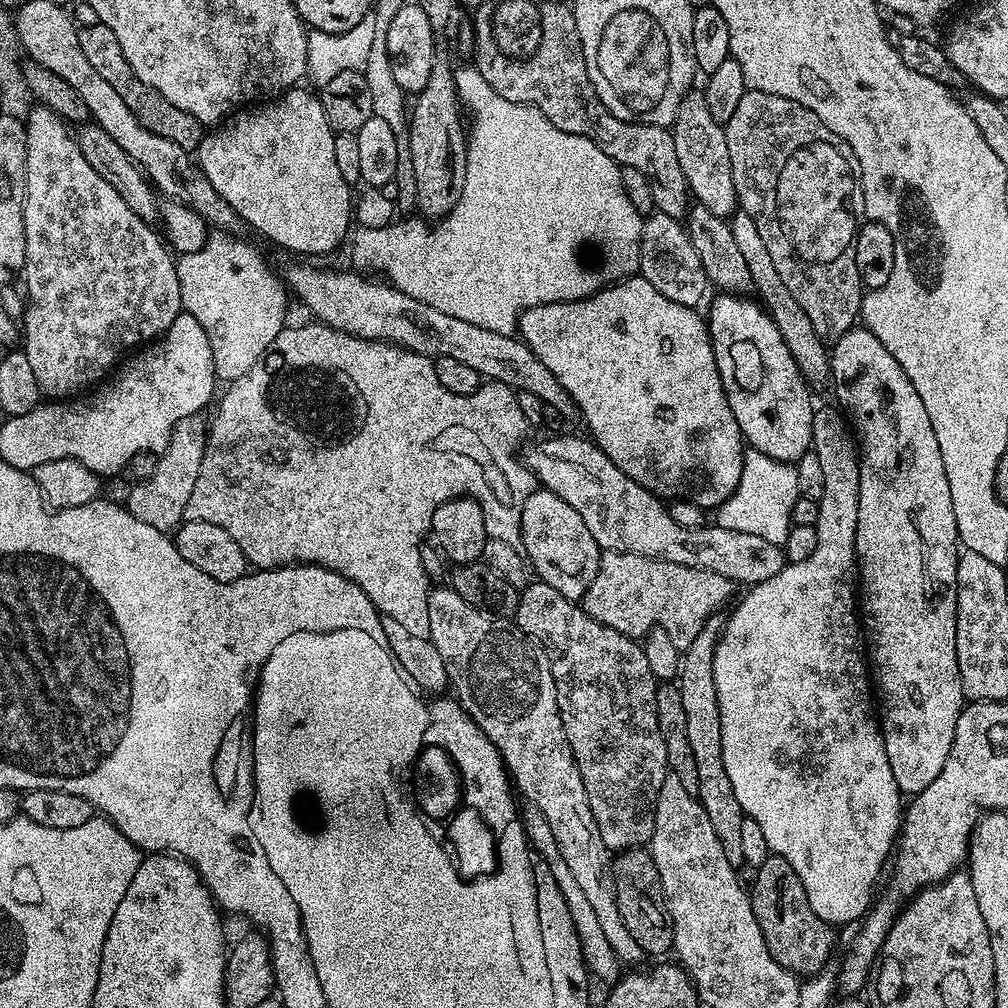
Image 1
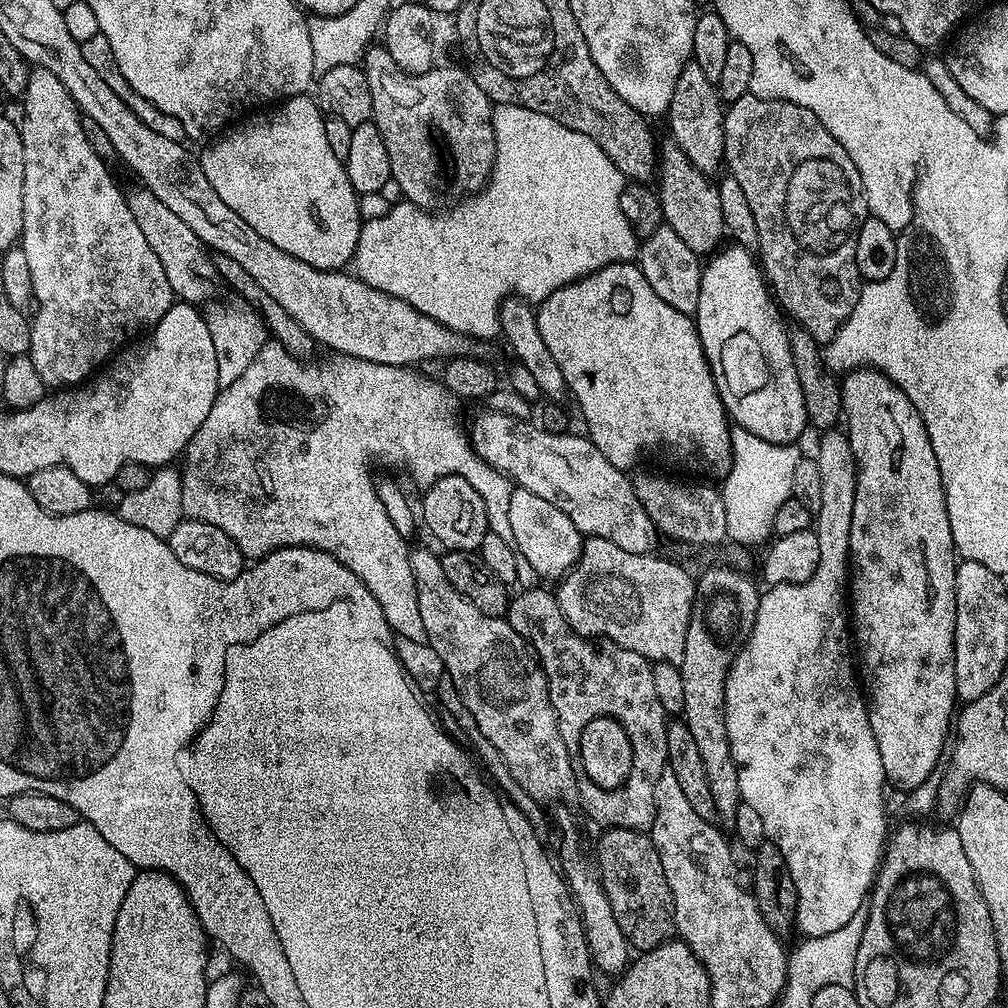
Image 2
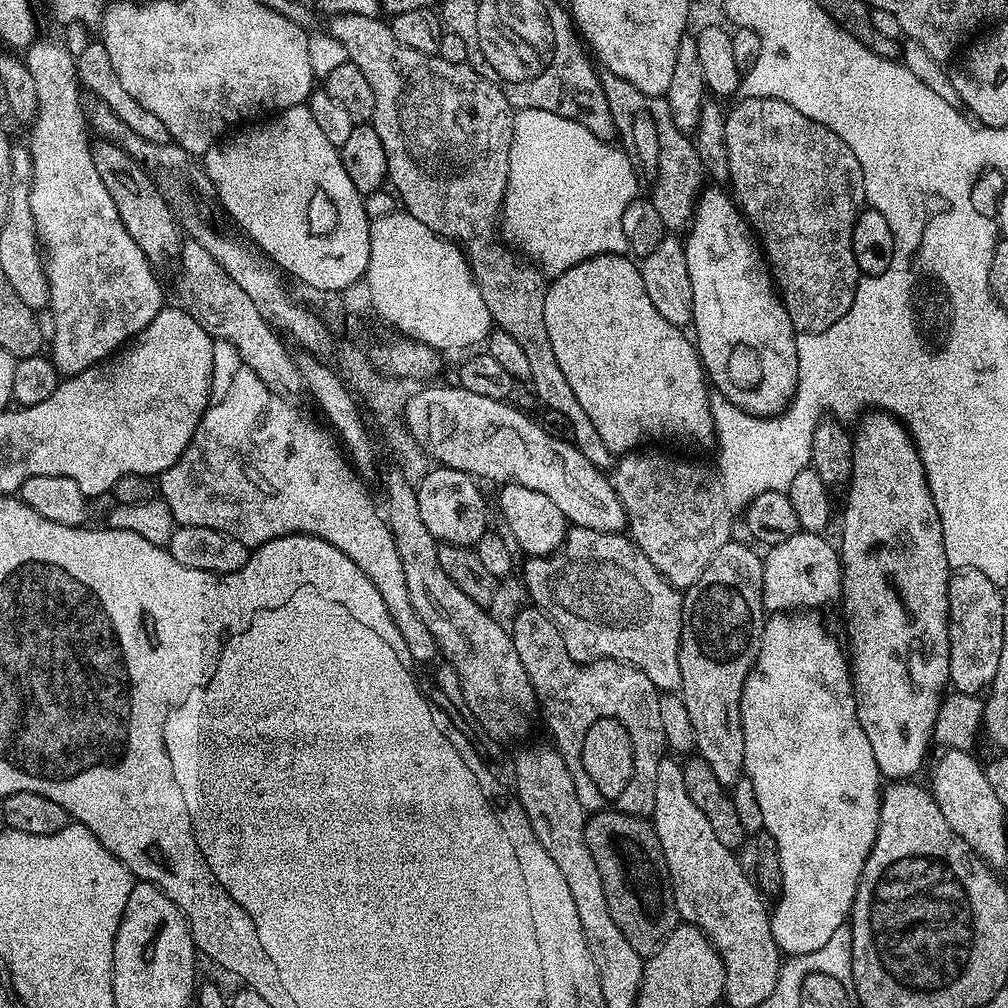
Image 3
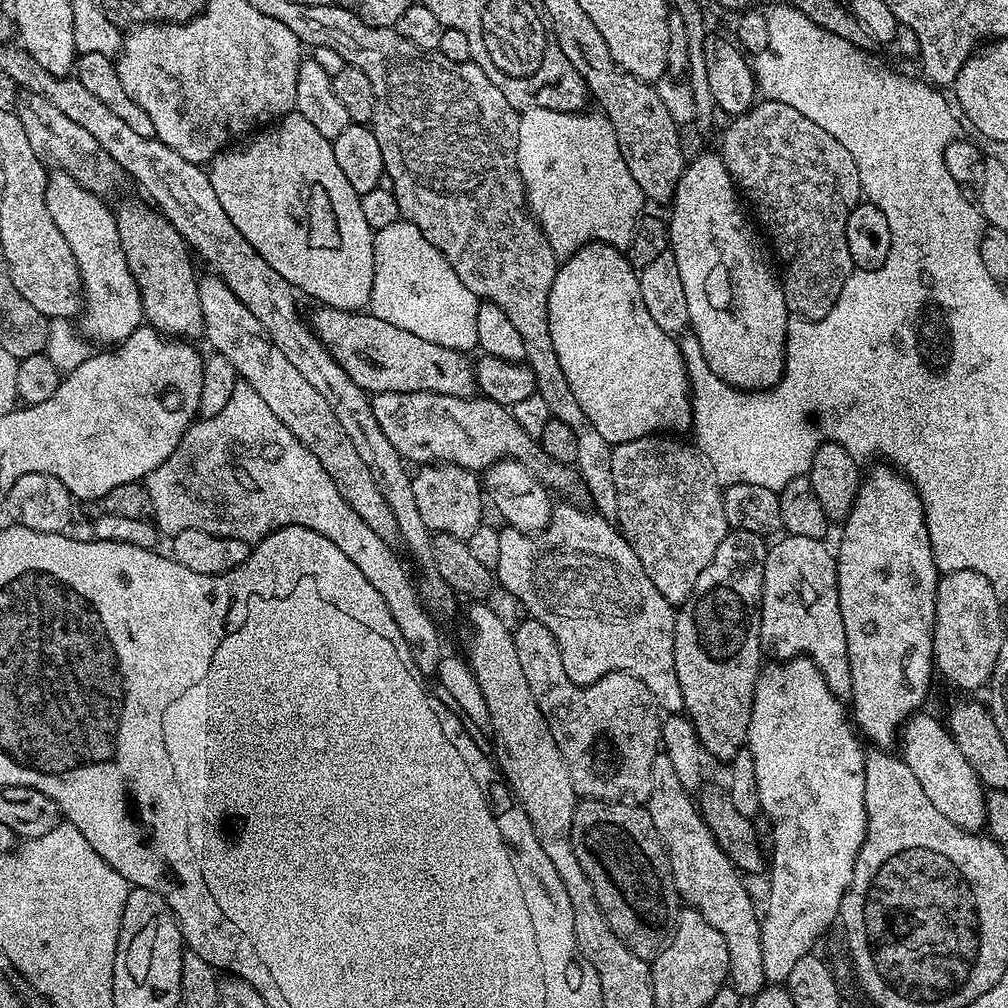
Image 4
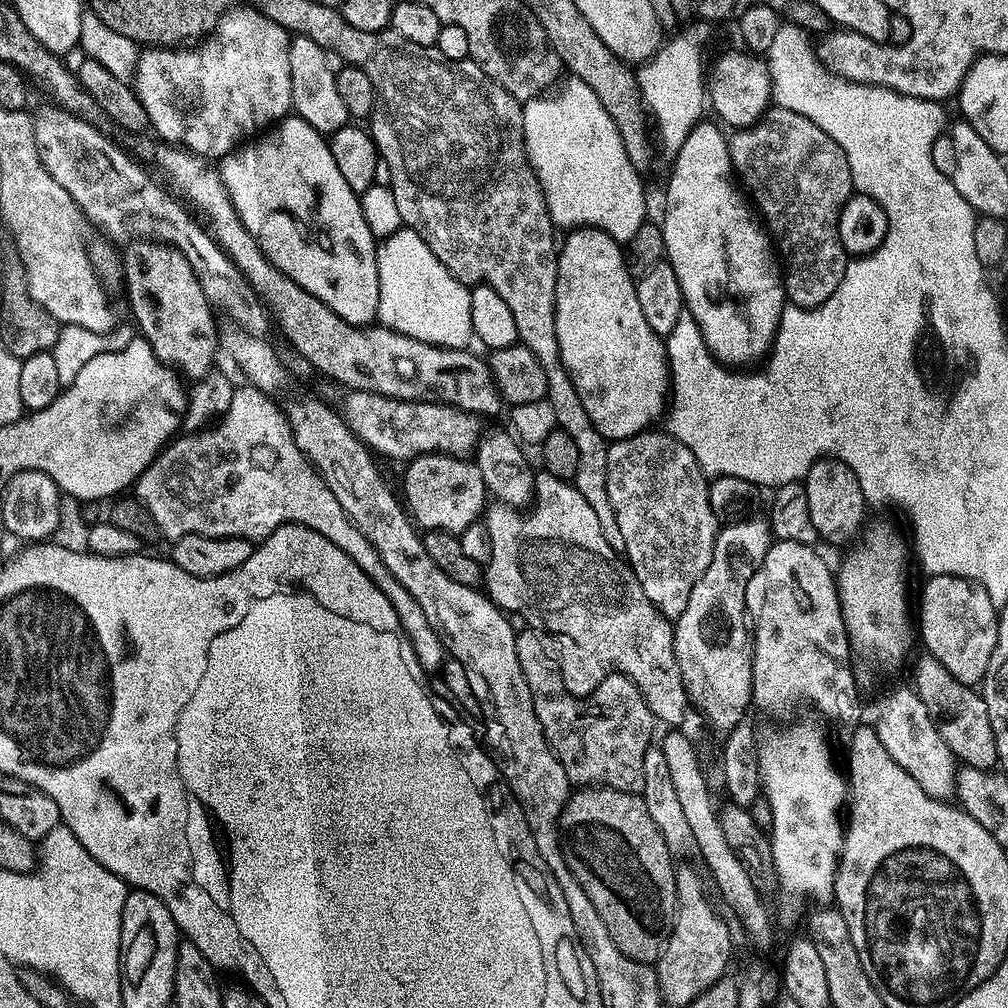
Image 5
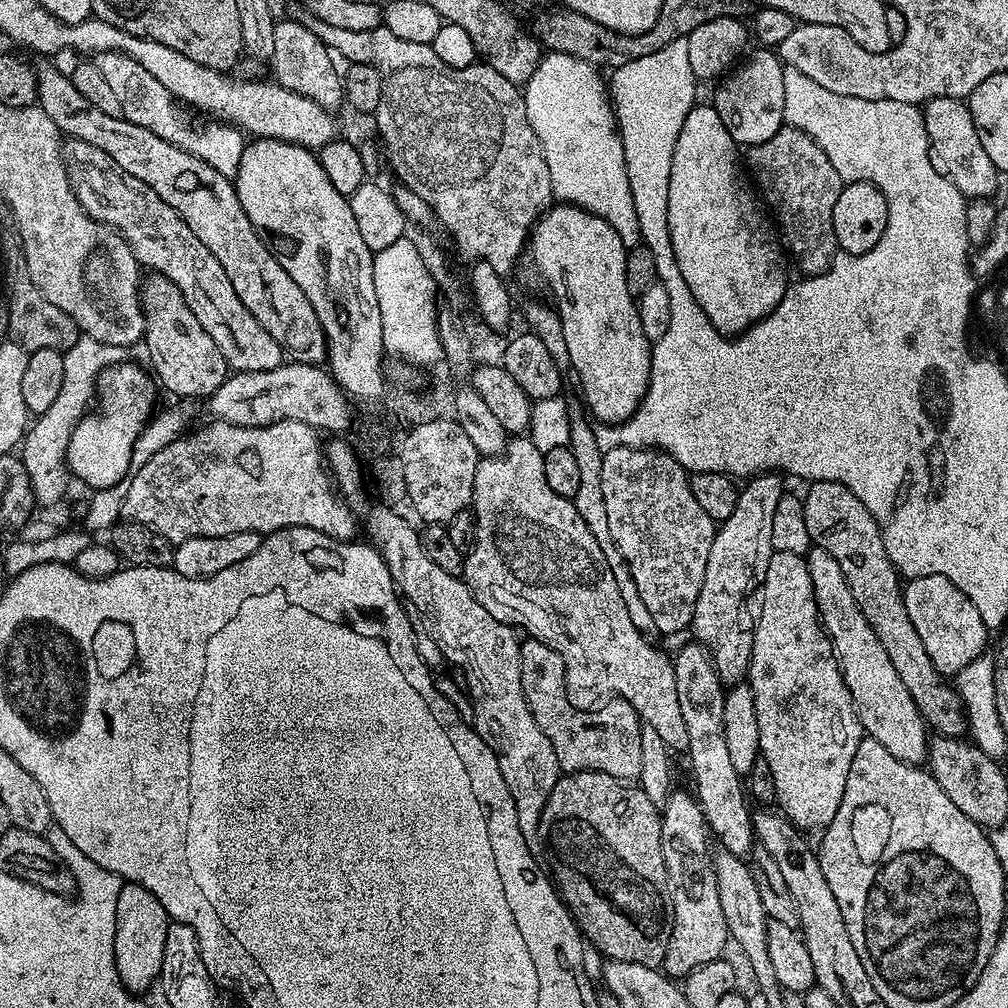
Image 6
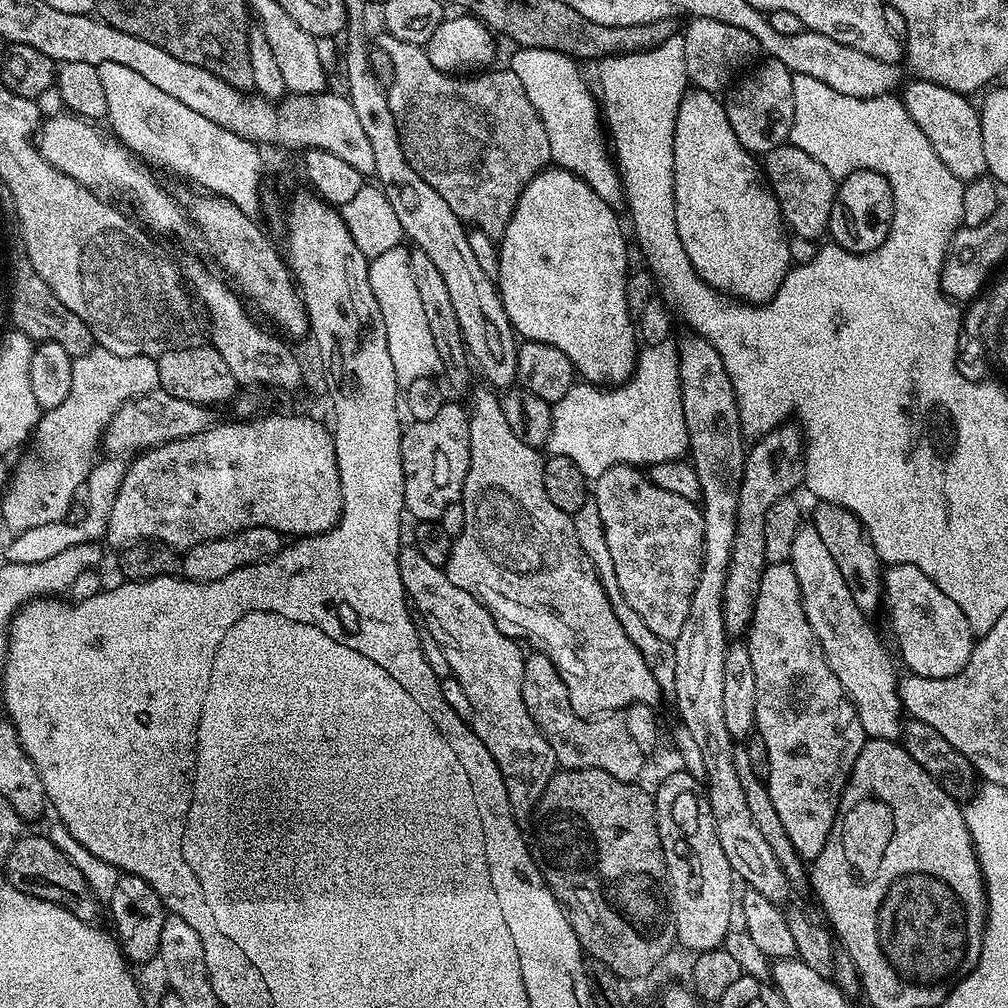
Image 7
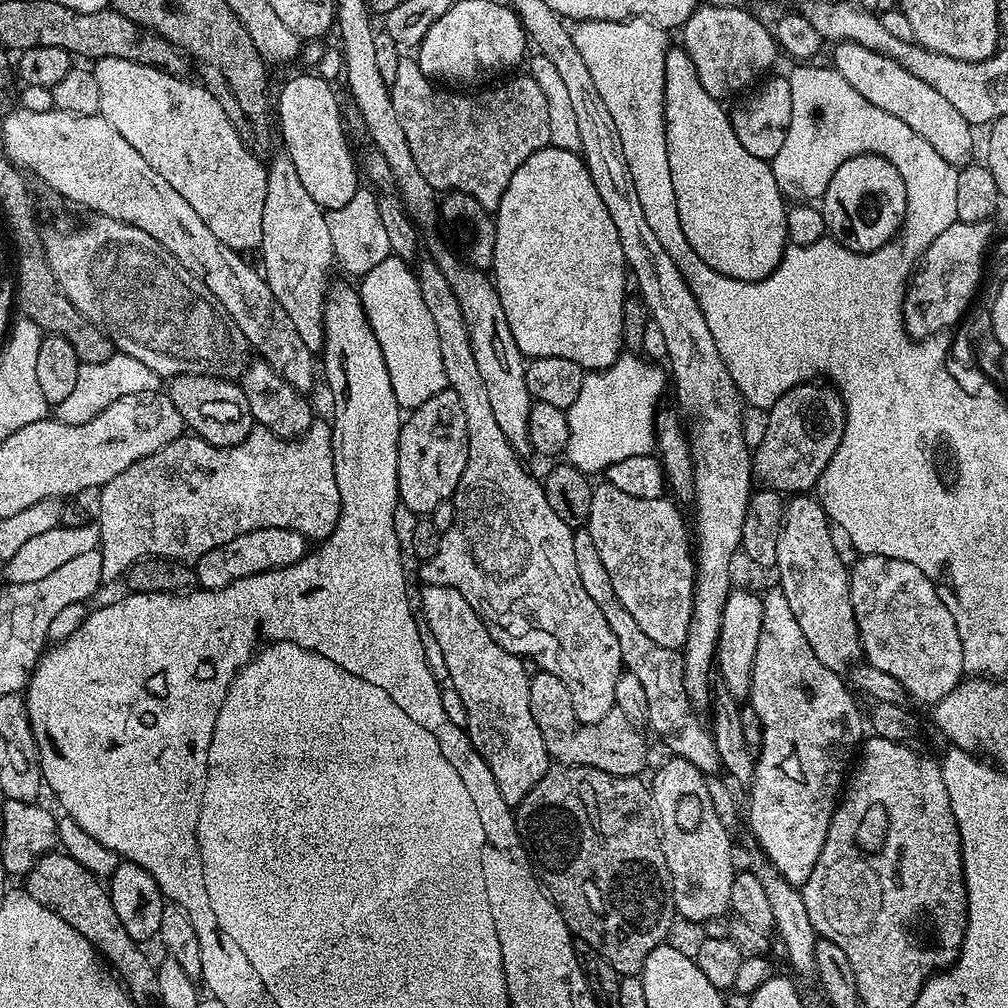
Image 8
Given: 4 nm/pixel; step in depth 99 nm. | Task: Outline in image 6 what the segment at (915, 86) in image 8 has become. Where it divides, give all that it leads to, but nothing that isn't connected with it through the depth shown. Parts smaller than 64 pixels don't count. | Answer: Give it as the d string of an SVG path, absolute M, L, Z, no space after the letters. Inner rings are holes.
M954 97L934 98L923 105L922 111L928 135L928 153L934 170L958 186L966 198L982 200L995 197L1002 176L997 172L994 162L990 162L986 146L982 146L978 138L978 130L974 130L974 118L967 103Z

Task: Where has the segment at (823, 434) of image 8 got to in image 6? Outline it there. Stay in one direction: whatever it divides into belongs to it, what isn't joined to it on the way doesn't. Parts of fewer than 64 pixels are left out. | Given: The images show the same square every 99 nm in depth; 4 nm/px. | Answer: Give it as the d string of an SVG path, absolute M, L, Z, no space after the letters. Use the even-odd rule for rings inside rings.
M769 470L759 476L753 476L747 481L745 488L741 487L737 494L737 502L733 512L717 527L716 537L710 546L710 558L706 558L706 578L702 582L702 590L698 594L698 602L694 606L694 614L690 625L695 643L708 651L712 665L725 685L739 684L748 675L752 647L754 646L754 630L756 621L753 613L748 613L748 604L744 599L748 596L748 583L752 579L763 577L766 566L772 557L770 542L770 526L774 522L774 509L786 495L786 488L779 480L781 477L775 471Z

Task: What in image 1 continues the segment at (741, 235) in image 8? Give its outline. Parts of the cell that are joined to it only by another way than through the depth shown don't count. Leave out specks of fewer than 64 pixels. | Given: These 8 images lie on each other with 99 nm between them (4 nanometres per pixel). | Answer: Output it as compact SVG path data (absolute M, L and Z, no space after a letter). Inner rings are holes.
M720 294L717 297L712 309L706 312L706 323L712 339L718 374L722 378L730 410L734 410L734 418L738 422L741 434L755 451L770 458L785 462L801 460L813 447L813 393L808 383L802 378L790 350L786 350L786 342L782 334L778 334L778 327L755 299L747 300L749 297L744 294Z

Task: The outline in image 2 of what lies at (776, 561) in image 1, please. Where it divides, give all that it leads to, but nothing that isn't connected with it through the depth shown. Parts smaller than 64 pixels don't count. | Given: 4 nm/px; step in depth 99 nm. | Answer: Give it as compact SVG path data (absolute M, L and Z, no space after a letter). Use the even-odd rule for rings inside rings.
M484 410L484 413L475 418L472 428L470 427L469 440L480 459L509 478L517 487L530 490L532 494L537 494L538 498L553 503L570 518L581 535L604 538L621 547L622 550L629 551L630 554L651 555L657 549L655 546L660 536L646 510L638 502L629 475L623 469L608 462L602 452L594 446L592 440L585 435L576 436L574 432L548 433L541 427L530 424L533 423L522 421L503 412Z

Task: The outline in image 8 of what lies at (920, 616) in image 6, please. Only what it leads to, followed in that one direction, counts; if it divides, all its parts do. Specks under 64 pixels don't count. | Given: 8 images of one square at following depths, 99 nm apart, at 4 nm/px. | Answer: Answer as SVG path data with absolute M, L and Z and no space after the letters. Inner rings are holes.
M860 556L857 559L857 564L854 563L850 568L850 579L848 585L850 586L850 602L854 606L854 618L856 619L856 625L860 631L860 647L862 649L862 656L867 663L873 664L878 670L882 670L882 674L890 674L890 678L898 678L900 684L903 686L905 693L909 697L912 696L920 704L925 704L925 706L931 706L939 702L942 698L946 698L946 694L950 694L962 683L962 677L965 675L964 671L964 655L962 654L962 638L958 638L958 626L954 622L954 614L950 614L950 610L946 610L946 602L942 602L942 598L938 598L938 590L934 586L934 582L930 582L930 578L926 578L926 574L922 574L922 570L918 570L918 566L913 566L911 562L906 562L905 560L899 560L898 558L882 558L881 556Z

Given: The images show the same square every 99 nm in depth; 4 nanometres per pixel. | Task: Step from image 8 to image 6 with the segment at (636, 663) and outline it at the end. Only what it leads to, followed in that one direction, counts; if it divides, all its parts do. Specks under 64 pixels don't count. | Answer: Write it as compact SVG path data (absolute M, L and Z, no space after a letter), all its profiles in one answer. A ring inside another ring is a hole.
M573 415L568 422L568 444L572 449L575 461L578 462L579 485L574 497L578 514L582 514L582 522L586 522L586 526L590 528L590 534L594 534L594 538L598 540L598 547L602 550L602 554L606 554L606 562L610 566L610 570L614 570L618 590L622 590L626 610L630 610L630 619L633 620L634 626L638 626L638 630L645 634L655 633L654 618L650 618L650 610L646 610L642 598L638 598L638 586L634 586L634 578L626 566L618 546L614 546L614 538L610 538L610 525L606 518L606 502L602 502L602 458L604 452L596 440L596 428L593 425L588 425L582 417Z

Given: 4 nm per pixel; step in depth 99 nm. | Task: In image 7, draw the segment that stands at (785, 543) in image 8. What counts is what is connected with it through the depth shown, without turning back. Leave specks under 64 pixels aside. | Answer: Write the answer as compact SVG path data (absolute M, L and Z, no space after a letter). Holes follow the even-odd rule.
M801 526L794 534L794 546L790 550L790 563L794 578L798 578L798 590L802 594L802 610L806 610L806 622L822 646L822 654L834 670L834 678L842 682L852 705L856 708L858 722L862 722L865 737L873 740L899 741L902 736L902 709L896 689L898 671L892 665L878 633L872 629L869 617L850 598L850 586L842 578L830 550L822 543L818 530Z

